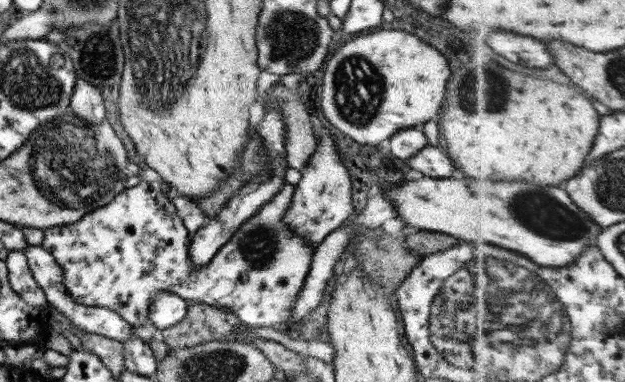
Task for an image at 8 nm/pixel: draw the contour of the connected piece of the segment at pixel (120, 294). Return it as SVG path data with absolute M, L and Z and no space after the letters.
M140 180L134 187L125 188L106 206L84 214L74 223L44 228L41 246L53 255L54 262L61 268L66 293L76 303L113 309L133 327L148 323L150 299L164 291L187 301L224 309L244 326L275 327L290 318L292 302L296 300L300 286L304 285L314 251L308 247L308 243L304 243L304 239L300 239L300 235L292 233L283 221L294 185L285 182L282 186L256 215L240 224L224 243L221 252L214 254L210 262L201 267L193 267L191 263L188 231L158 180Z

